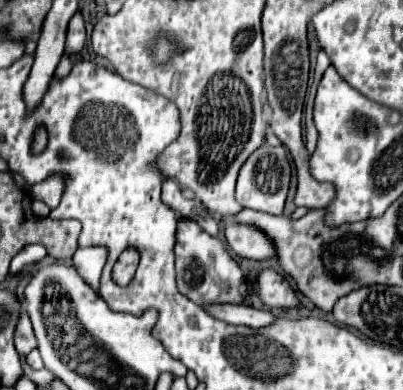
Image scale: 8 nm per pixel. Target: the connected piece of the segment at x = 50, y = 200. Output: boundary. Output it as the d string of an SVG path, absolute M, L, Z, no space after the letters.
M56 176L56 178L48 178L46 182L40 182L40 184L34 184L32 186L32 198L38 198L42 200L50 210L54 210L62 198L62 178Z

